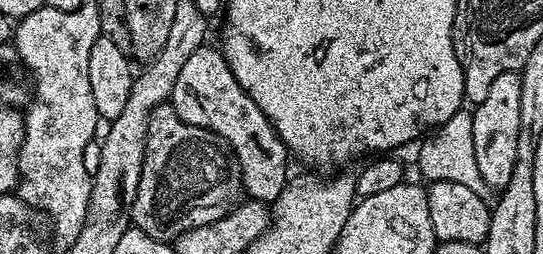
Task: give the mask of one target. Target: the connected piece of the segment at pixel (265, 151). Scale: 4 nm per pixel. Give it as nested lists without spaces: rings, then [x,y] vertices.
[[[209,44],[200,46],[192,51],[192,56],[186,60],[184,67],[176,79],[176,87],[172,87],[172,95],[169,104],[173,105],[176,115],[184,119],[184,123],[192,123],[196,127],[204,127],[216,135],[220,135],[232,147],[235,157],[238,159],[238,166],[242,172],[242,187],[247,198],[263,203],[272,203],[284,191],[288,180],[286,173],[286,157],[288,150],[280,135],[272,127],[270,120],[256,107],[254,100],[247,95],[236,83],[236,75],[232,75],[230,61],[218,49],[210,49]]]

